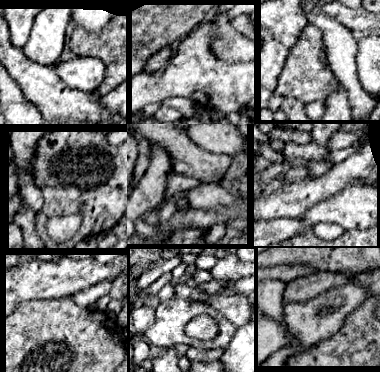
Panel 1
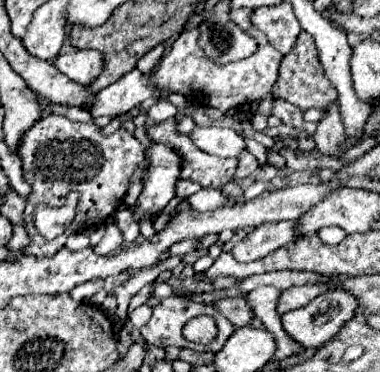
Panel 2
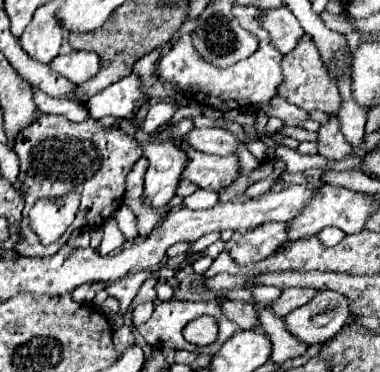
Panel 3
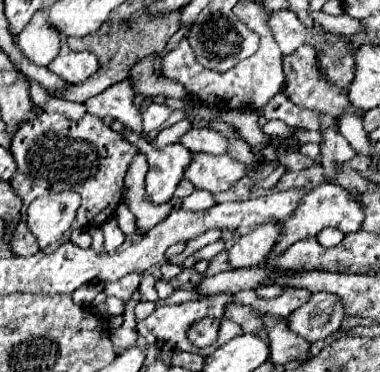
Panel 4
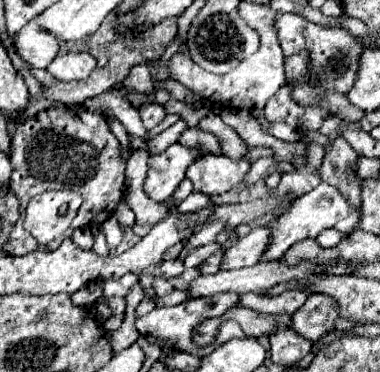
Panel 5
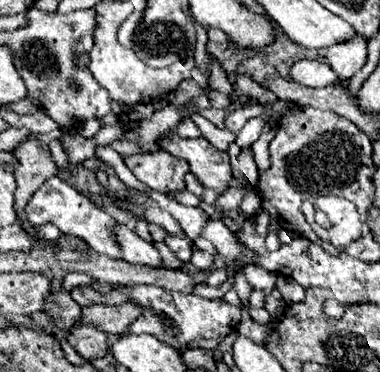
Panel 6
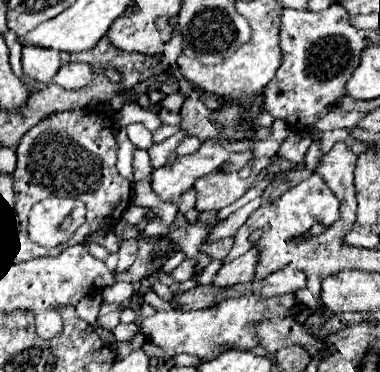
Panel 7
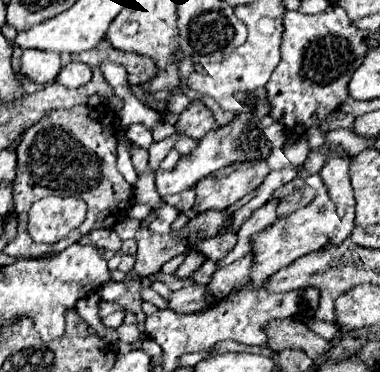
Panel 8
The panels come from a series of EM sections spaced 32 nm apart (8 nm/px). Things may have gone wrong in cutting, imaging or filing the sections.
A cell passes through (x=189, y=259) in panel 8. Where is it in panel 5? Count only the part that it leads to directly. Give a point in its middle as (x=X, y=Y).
(x=171, y=269)

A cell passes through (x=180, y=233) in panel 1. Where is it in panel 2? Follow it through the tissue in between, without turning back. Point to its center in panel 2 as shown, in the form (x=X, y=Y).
(x=189, y=245)

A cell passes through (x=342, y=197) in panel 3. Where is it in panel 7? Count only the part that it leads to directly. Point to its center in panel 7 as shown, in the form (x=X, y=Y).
(x=312, y=202)

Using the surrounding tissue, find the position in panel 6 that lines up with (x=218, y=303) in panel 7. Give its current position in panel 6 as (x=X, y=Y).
(x=163, y=287)

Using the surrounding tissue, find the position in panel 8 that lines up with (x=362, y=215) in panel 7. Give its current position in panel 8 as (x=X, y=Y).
(x=361, y=216)

